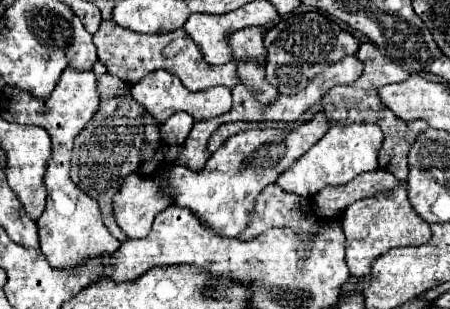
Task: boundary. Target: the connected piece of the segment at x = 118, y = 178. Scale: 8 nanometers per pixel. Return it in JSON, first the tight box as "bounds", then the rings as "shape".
{"bounds":[71,73,145,241],"shape":[[[105,73],[97,79],[99,91],[101,91],[101,107],[97,115],[91,119],[91,123],[85,125],[85,129],[77,135],[75,147],[73,147],[73,159],[71,159],[71,175],[77,187],[85,191],[87,195],[95,197],[99,201],[103,223],[117,237],[119,241],[125,241],[127,235],[119,229],[113,217],[113,195],[119,191],[123,179],[131,173],[137,173],[143,165],[143,147],[145,147],[145,107],[141,107],[137,101],[133,101],[131,85]]]}

